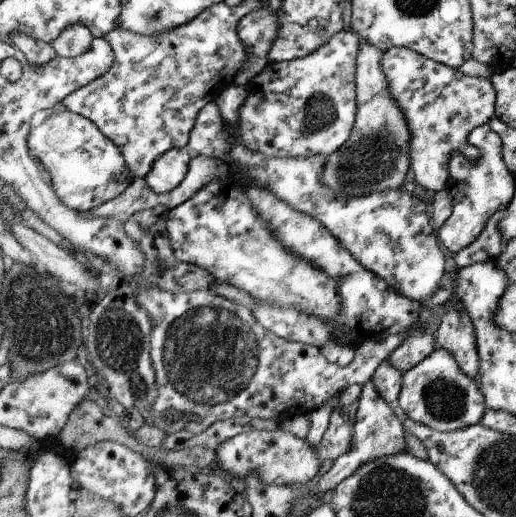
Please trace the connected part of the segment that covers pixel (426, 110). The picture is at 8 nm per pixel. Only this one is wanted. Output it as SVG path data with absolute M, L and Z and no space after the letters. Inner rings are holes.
M392 47L382 54L390 94L402 109L410 129L410 170L428 191L442 191L449 182L449 164L454 152L466 148L466 158L476 160L478 150L468 142L474 130L496 115L497 92L491 80L467 75L440 64L408 47Z

